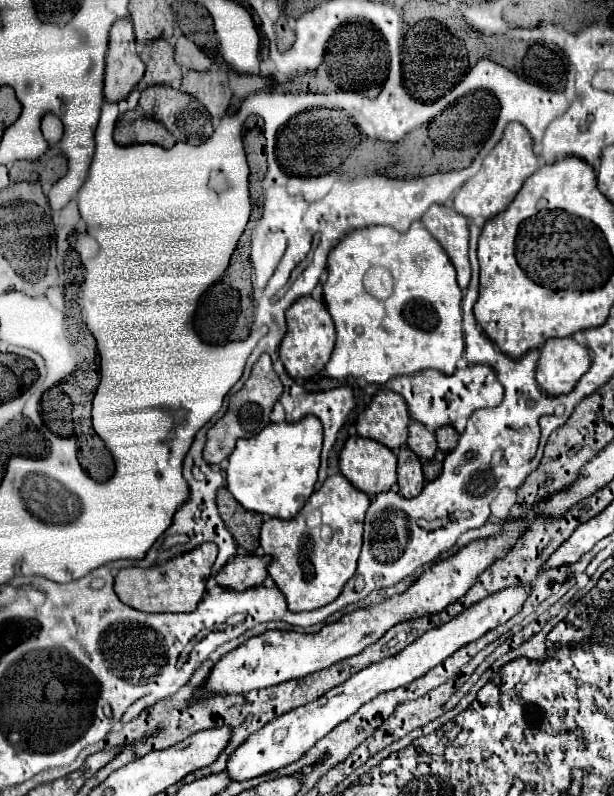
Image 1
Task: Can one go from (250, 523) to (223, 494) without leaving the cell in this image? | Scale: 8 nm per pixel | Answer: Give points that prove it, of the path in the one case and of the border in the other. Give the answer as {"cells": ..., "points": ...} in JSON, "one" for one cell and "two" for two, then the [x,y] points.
{"cells":"one","points":[[237,508]]}

